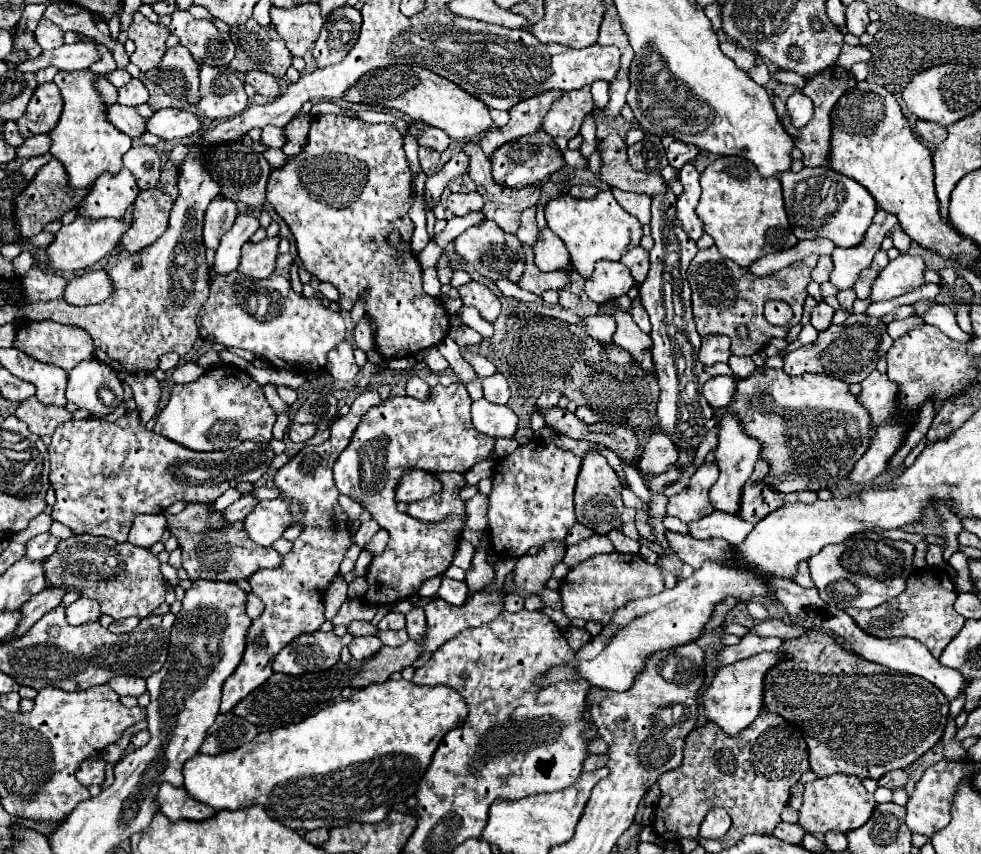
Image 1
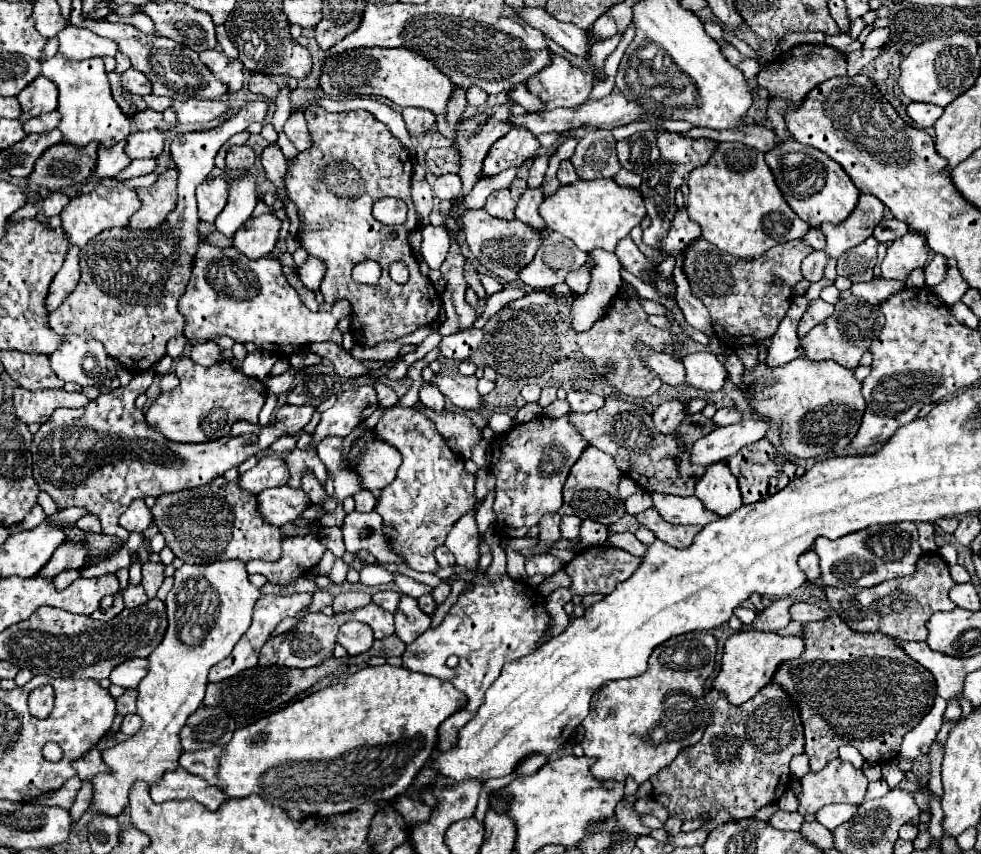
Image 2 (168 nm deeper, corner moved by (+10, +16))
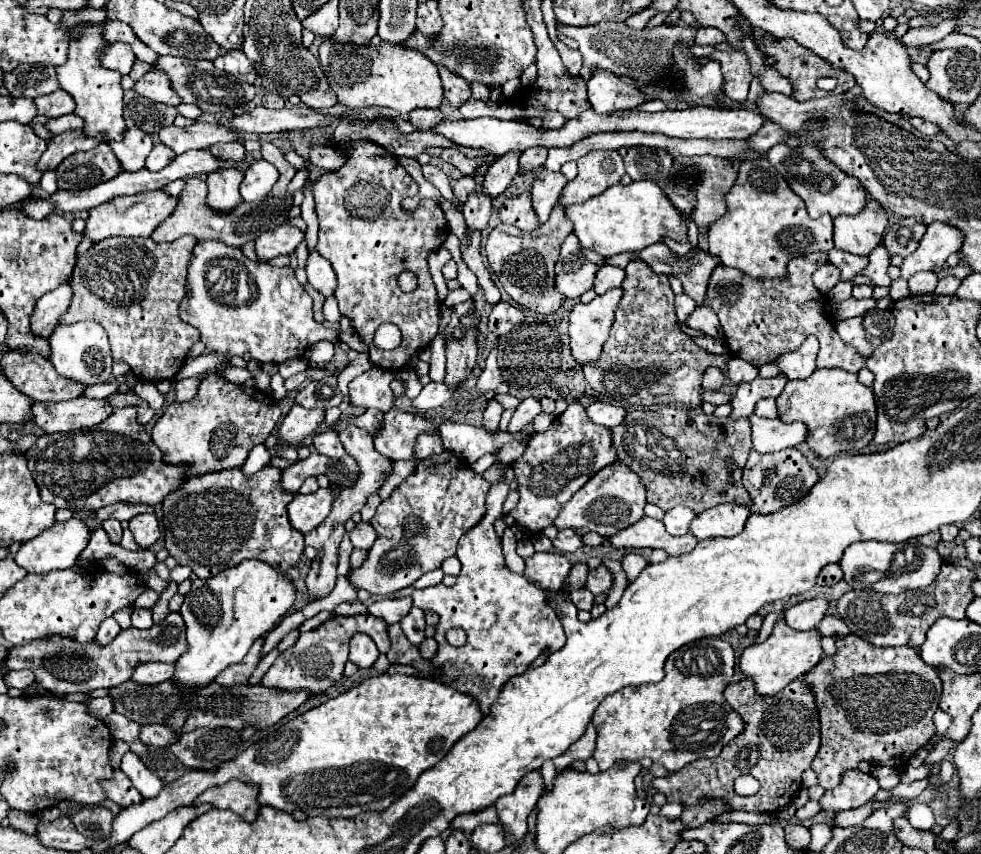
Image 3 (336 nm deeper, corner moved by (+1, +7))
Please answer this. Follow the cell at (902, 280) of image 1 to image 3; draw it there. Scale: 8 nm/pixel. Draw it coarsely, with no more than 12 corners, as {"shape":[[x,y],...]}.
{"shape":[[936,221],[900,265],[900,277],[940,271],[962,233]]}

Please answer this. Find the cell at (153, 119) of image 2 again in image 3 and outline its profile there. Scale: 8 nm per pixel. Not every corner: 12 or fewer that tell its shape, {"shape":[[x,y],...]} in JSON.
{"shape":[[216,123],[160,129],[160,141],[182,155],[236,141],[238,133]]}

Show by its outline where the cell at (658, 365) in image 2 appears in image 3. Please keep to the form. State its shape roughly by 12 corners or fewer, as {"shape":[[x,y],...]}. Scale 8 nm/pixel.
{"shape":[[702,389],[702,401],[712,405],[730,403],[730,395],[722,391]]}

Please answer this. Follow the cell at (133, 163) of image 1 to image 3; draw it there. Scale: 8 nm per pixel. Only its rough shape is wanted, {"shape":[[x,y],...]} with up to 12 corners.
{"shape":[[156,143],[146,159],[146,169],[158,171],[174,157],[168,145]]}

